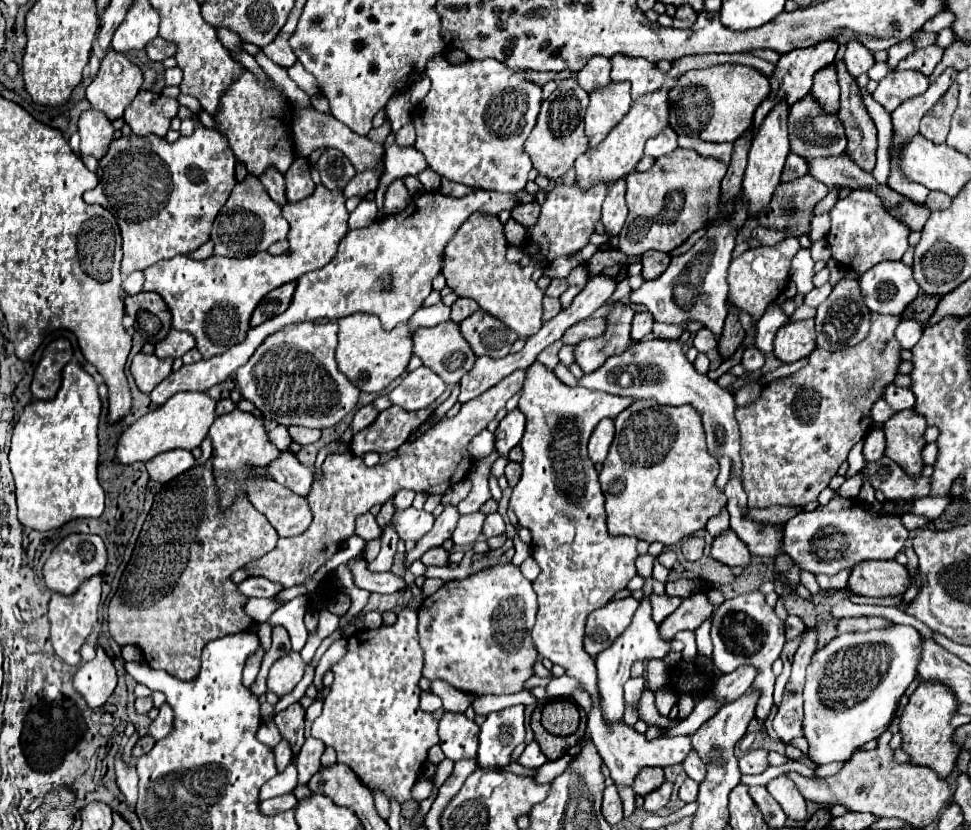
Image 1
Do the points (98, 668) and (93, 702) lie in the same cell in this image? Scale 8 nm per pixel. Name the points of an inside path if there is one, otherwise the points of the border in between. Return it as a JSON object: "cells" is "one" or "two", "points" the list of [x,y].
{"cells":"one","points":[[97,685]]}

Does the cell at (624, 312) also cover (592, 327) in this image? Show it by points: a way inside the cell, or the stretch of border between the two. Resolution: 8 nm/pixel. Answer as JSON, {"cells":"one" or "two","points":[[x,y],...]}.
{"cells":"two","points":[[574,345],[578,344],[578,342],[583,342],[587,339],[600,337],[605,331],[607,331],[607,320],[605,318]]}

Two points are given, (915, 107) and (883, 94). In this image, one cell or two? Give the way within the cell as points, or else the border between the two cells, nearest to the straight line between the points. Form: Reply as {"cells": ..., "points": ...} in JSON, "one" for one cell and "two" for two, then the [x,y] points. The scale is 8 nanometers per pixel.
{"cells":"two","points":[[891,113],[902,102],[908,101],[910,98],[918,96],[918,94],[923,94],[931,84],[932,79]]}

